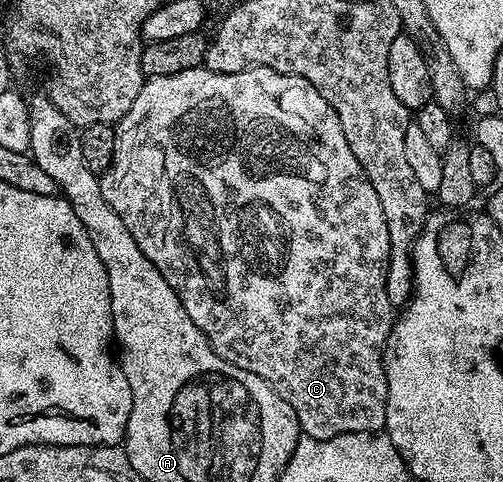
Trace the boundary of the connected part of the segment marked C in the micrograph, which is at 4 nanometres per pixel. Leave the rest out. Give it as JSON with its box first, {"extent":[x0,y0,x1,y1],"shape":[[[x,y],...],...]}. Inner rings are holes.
{"extent":[99,66,395,440],"shape":[[[202,66],[191,70],[179,70],[179,74],[148,77],[144,86],[139,90],[139,98],[135,98],[135,102],[131,102],[131,110],[127,110],[125,117],[117,121],[115,131],[117,137],[115,138],[113,161],[108,170],[100,173],[99,176],[103,198],[107,198],[107,206],[111,206],[111,210],[115,210],[115,214],[119,214],[123,226],[127,226],[127,230],[131,230],[131,238],[135,238],[135,242],[139,242],[139,250],[143,250],[143,254],[147,254],[147,258],[155,266],[155,270],[159,270],[159,274],[163,274],[167,286],[171,286],[171,290],[175,290],[179,302],[183,302],[183,310],[187,310],[191,322],[195,322],[195,326],[199,326],[199,330],[203,330],[203,334],[208,338],[209,345],[215,350],[215,354],[219,354],[219,358],[223,358],[227,362],[231,362],[231,366],[239,366],[239,370],[247,370],[251,374],[263,378],[263,382],[270,384],[275,390],[275,394],[279,394],[279,398],[283,398],[283,402],[287,402],[287,406],[291,406],[291,410],[295,410],[295,418],[299,422],[302,433],[306,436],[316,440],[326,440],[335,438],[339,434],[380,433],[384,429],[387,418],[385,343],[391,334],[395,319],[395,309],[393,303],[387,298],[387,286],[385,285],[385,267],[389,264],[387,218],[383,218],[383,206],[379,202],[379,194],[375,194],[375,186],[371,186],[363,166],[359,166],[359,158],[355,158],[355,154],[351,154],[351,146],[347,146],[343,126],[339,122],[335,110],[331,110],[327,98],[323,98],[323,94],[319,94],[319,90],[315,90],[315,86],[311,86],[311,82],[307,82],[301,76],[287,76],[284,72],[276,72],[270,68],[250,66],[242,72],[212,72],[210,68]]]}

